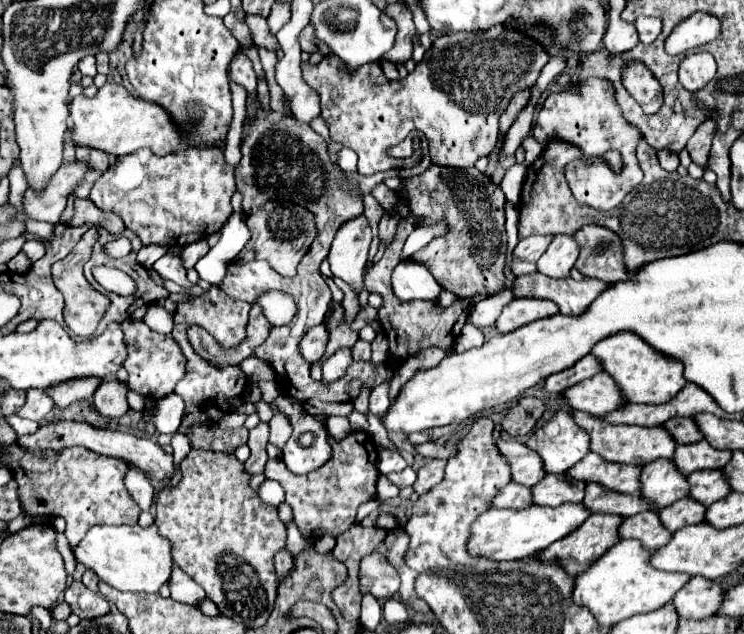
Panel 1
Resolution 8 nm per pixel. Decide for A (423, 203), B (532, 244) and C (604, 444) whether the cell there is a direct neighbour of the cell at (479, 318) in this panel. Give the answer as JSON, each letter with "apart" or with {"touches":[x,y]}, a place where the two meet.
{"A":{"touches":[494,293]},"B":"apart","C":"apart"}

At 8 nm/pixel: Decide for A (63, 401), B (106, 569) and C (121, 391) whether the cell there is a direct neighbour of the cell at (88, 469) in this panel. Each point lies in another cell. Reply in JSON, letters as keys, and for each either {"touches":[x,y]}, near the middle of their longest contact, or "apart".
{"A":"apart","B":{"touches":[102,524]},"C":"apart"}

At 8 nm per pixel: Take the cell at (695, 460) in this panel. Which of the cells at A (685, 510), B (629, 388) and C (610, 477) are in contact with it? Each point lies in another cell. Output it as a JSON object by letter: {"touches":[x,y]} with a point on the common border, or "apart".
{"A":"apart","B":"apart","C":"apart"}

